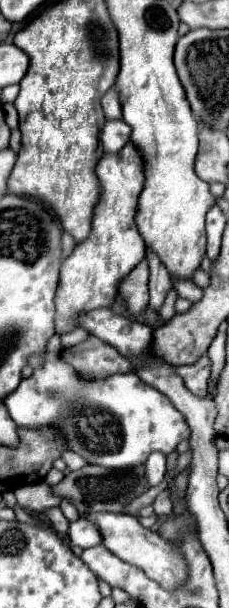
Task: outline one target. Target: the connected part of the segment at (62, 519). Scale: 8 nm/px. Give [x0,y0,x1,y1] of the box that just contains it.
[44,508,68,534]

